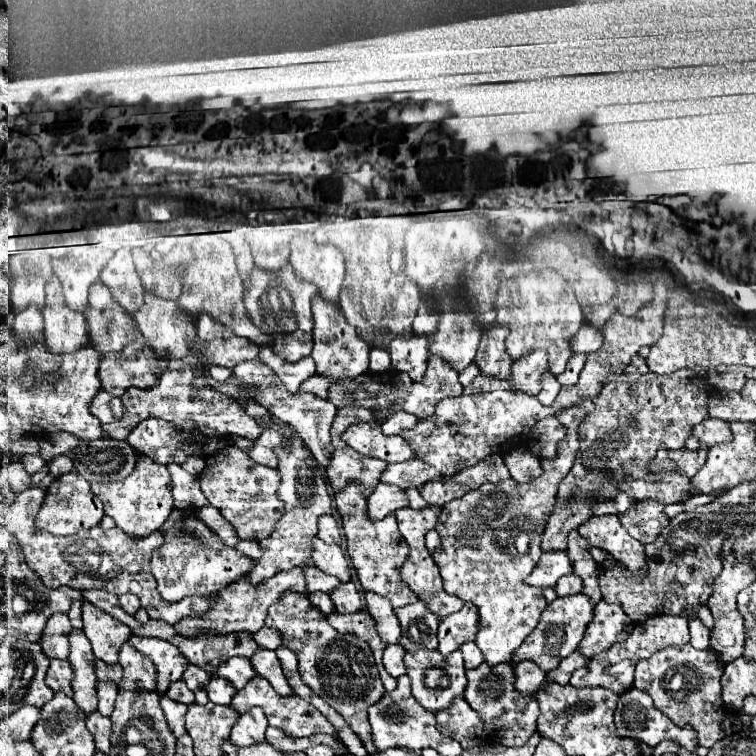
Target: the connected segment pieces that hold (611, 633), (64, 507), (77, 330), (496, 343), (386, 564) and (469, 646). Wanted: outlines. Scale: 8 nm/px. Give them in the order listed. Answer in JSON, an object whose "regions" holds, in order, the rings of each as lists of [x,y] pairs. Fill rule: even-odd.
{"regions":[[[[599,601],[595,605],[595,615],[591,623],[587,625],[585,637],[579,643],[579,651],[587,655],[587,659],[607,651],[607,647],[613,647],[615,643],[621,643],[627,639],[627,635],[633,631],[635,623],[627,619],[621,607],[609,605],[605,601]]],[[[73,469],[71,473],[57,477],[51,483],[51,487],[47,489],[45,501],[35,519],[35,527],[45,529],[53,535],[73,535],[83,529],[91,529],[91,527],[99,525],[101,519],[103,519],[103,503],[93,495],[91,483]]],[[[49,285],[43,317],[45,317],[45,341],[49,351],[69,353],[89,343],[83,313],[67,307],[61,295],[61,287]]],[[[493,325],[483,329],[483,339],[475,357],[475,363],[479,365],[483,375],[491,375],[497,379],[509,379],[511,377],[511,363],[513,359],[505,351],[505,337],[507,327]]],[[[349,483],[343,491],[335,493],[335,501],[343,519],[347,551],[353,561],[353,567],[357,569],[361,587],[387,597],[393,607],[403,607],[419,601],[419,597],[399,579],[399,567],[407,561],[407,543],[403,535],[399,535],[395,515],[387,515],[381,521],[371,521],[367,515],[367,501],[363,499],[357,483]]],[[[467,641],[467,643],[463,643],[463,647],[461,647],[461,653],[463,653],[465,669],[473,669],[473,667],[479,667],[479,665],[483,663],[483,653],[479,651],[479,647],[477,647],[473,641]]]]}

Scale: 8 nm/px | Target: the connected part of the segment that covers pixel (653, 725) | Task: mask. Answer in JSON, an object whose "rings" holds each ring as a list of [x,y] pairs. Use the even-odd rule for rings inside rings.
{"rings":[[[629,689],[625,691],[623,695],[619,695],[619,703],[617,703],[617,709],[615,709],[615,725],[617,725],[617,731],[623,735],[623,737],[631,737],[631,739],[637,739],[637,741],[643,741],[651,747],[659,745],[661,741],[665,739],[673,739],[673,741],[679,741],[679,745],[691,753],[695,753],[695,749],[699,747],[699,741],[697,741],[697,733],[693,729],[681,729],[677,727],[669,717],[665,717],[661,711],[655,709],[653,705],[653,699],[639,691],[639,689]]]}

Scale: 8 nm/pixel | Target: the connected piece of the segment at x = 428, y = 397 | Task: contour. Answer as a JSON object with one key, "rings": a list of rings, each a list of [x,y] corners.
{"rings":[[[431,355],[427,363],[427,371],[421,381],[413,381],[409,375],[403,375],[403,371],[385,371],[385,373],[363,373],[363,377],[357,377],[359,389],[353,391],[353,403],[361,407],[371,407],[375,415],[379,415],[379,421],[389,419],[391,415],[405,411],[415,415],[417,419],[431,417],[435,413],[435,407],[445,397],[459,397],[463,395],[463,385],[457,381],[457,371],[453,367],[447,367],[439,355]]]}

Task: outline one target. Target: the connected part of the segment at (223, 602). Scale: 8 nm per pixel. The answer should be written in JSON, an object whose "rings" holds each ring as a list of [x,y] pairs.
{"rings":[[[295,567],[291,571],[281,571],[279,575],[273,575],[271,579],[265,579],[263,583],[257,583],[257,585],[253,585],[251,579],[247,579],[247,575],[237,579],[235,583],[231,583],[231,587],[225,587],[223,591],[219,591],[215,595],[215,603],[213,603],[211,611],[207,611],[207,615],[181,619],[181,623],[175,625],[175,631],[183,637],[201,637],[203,633],[227,635],[227,633],[235,633],[235,631],[255,633],[265,625],[267,609],[273,603],[277,603],[277,599],[279,599],[279,595],[283,595],[283,591],[307,593],[305,577],[303,577],[303,571],[299,567]]]}

